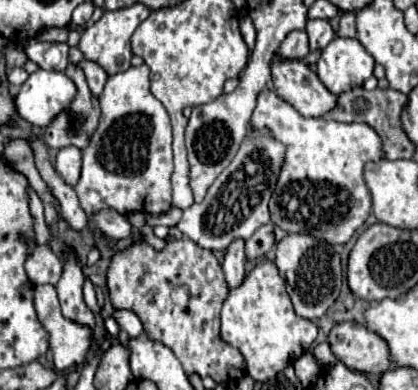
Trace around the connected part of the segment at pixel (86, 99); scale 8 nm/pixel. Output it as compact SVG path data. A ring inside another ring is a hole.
M69 63L65 69L65 75L75 83L77 95L75 99L45 127L43 141L51 149L63 149L63 147L79 147L85 149L89 145L93 133L97 131L101 109L97 97L91 95L85 73L81 73L81 67Z

